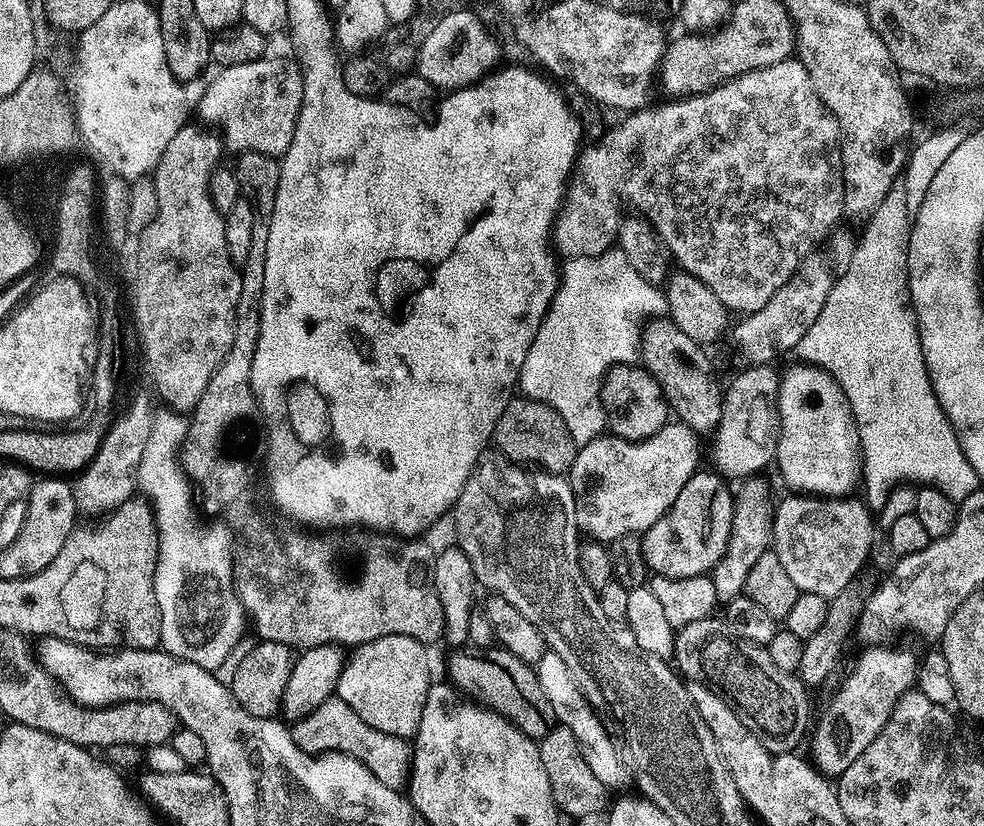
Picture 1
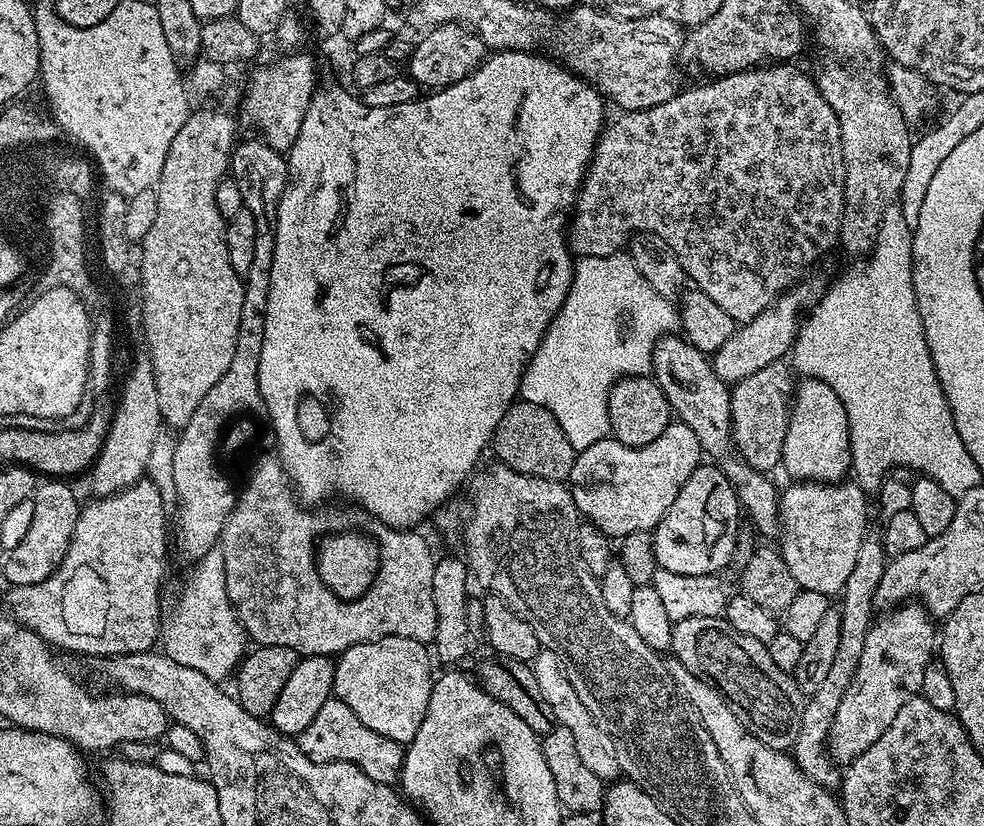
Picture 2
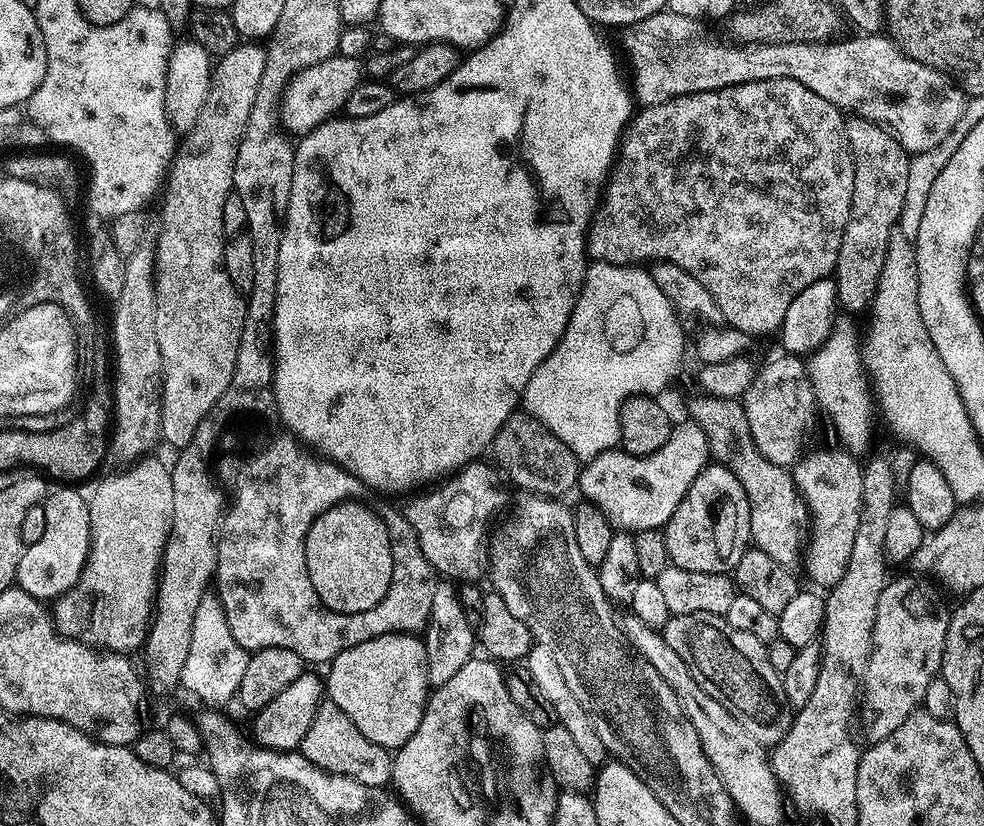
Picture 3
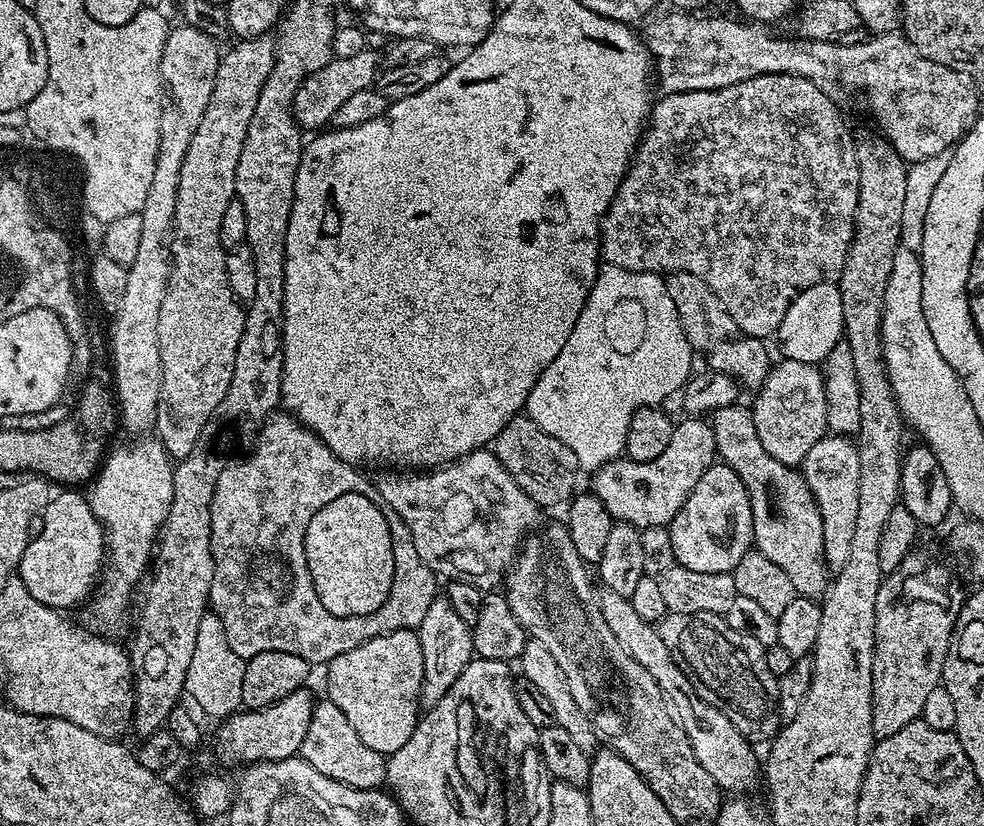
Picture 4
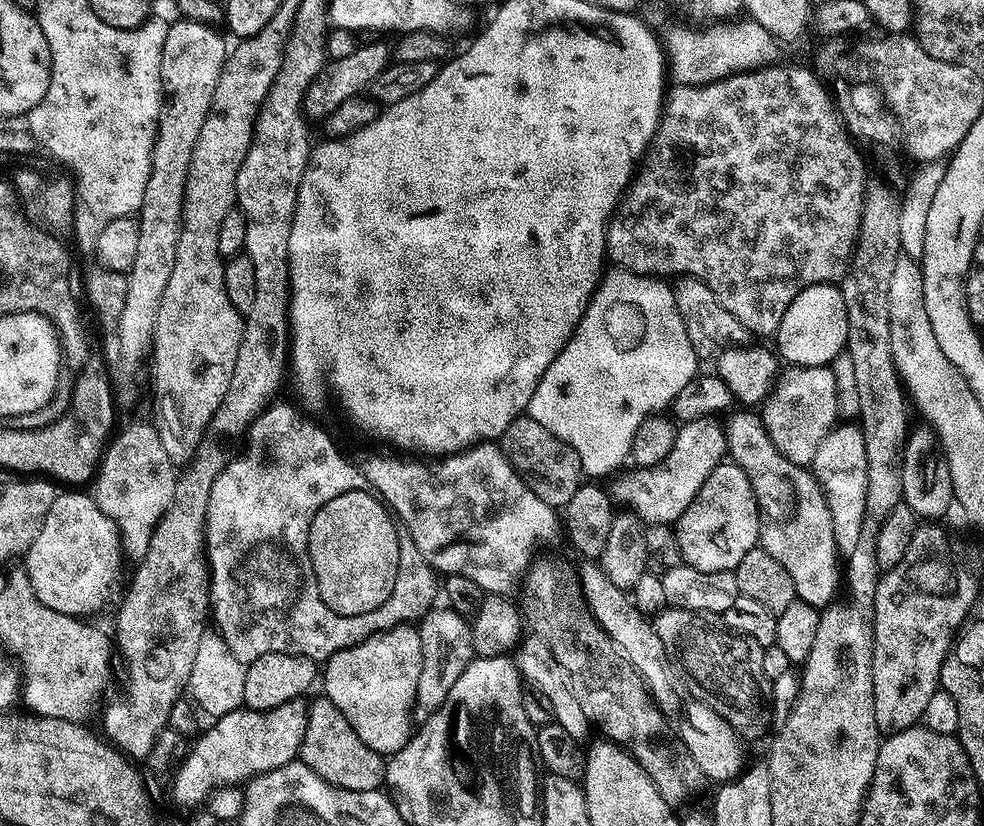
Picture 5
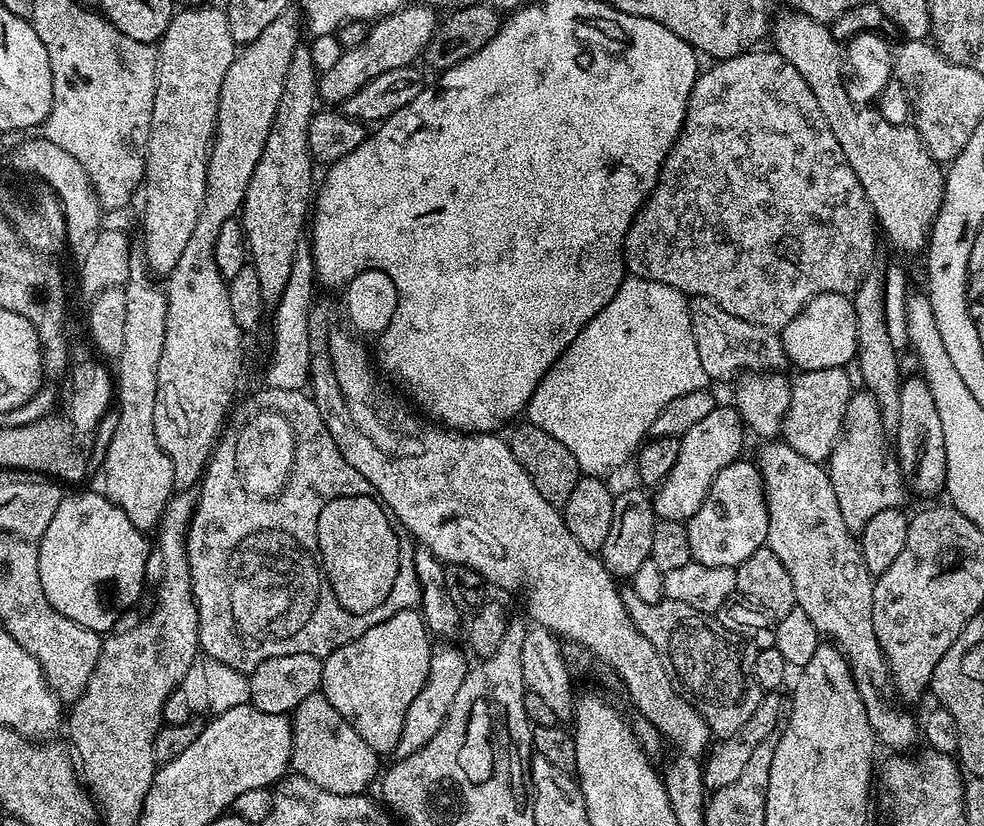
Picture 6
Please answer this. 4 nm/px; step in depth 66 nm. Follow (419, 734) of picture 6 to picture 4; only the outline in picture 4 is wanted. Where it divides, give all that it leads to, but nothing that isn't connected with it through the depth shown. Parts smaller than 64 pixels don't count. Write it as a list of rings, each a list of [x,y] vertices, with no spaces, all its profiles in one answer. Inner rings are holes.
[[[437,598],[430,602],[430,610],[426,610],[426,618],[422,618],[418,629],[420,645],[422,646],[422,686],[420,698],[425,705],[437,704],[458,682],[462,670],[472,663],[472,629],[462,618],[458,618],[458,610],[446,598]]]

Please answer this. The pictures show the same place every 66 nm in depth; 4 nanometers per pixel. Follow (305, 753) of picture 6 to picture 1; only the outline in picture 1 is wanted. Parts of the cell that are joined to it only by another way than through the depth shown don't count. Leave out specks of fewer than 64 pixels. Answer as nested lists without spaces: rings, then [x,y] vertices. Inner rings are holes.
[[[333,698],[322,702],[318,710],[306,714],[295,721],[290,728],[294,742],[303,752],[323,754],[326,752],[341,752],[366,766],[382,782],[382,786],[400,790],[409,783],[412,774],[413,745],[405,737],[394,734],[382,734],[382,730],[374,730],[374,726],[366,726],[346,702]]]

